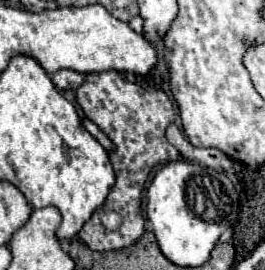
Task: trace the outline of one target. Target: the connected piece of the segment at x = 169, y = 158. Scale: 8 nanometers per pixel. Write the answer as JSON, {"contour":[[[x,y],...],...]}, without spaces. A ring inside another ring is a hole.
{"contour":[[[115,70],[87,74],[85,82],[77,88],[75,94],[83,114],[93,120],[113,142],[109,160],[117,180],[105,200],[105,208],[113,208],[123,216],[123,226],[117,232],[107,232],[99,222],[101,212],[95,212],[91,220],[81,228],[79,238],[91,250],[117,250],[133,244],[145,230],[145,220],[141,216],[141,194],[149,172],[159,164],[167,164],[179,158],[179,152],[165,138],[165,128],[175,120],[175,108],[163,90],[143,90],[141,86],[127,82],[123,74]]]}

